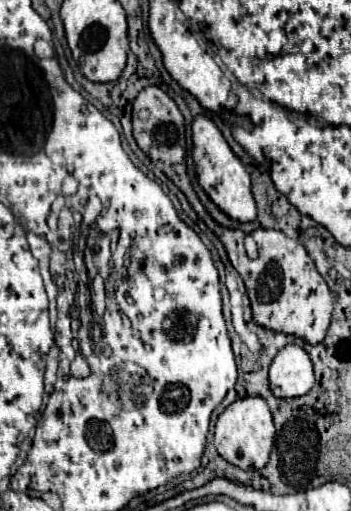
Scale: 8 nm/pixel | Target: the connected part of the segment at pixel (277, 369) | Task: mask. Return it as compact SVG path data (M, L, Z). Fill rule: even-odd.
M287 344L279 350L269 368L269 388L277 398L303 396L313 388L313 382L313 364L303 348Z

